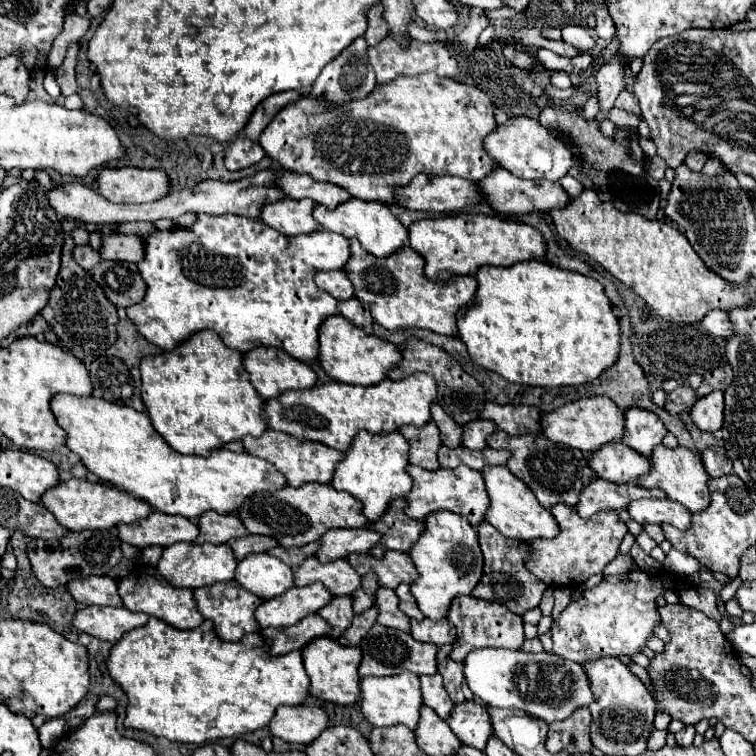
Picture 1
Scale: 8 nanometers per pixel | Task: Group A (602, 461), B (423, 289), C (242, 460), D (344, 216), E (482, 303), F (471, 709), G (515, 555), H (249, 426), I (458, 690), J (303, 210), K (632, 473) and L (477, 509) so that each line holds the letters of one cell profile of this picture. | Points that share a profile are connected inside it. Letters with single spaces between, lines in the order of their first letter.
A K
B
C
D
E
F
G
H
I
J
L

